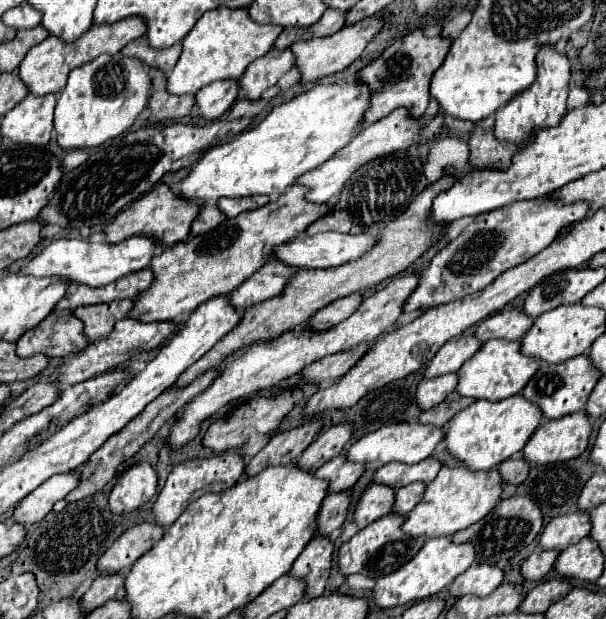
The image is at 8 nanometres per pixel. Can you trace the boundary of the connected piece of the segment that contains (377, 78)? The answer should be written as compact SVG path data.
M413 30L409 34L405 34L403 38L395 40L377 60L373 60L369 66L365 66L357 78L361 78L363 82L369 82L371 88L371 106L365 114L365 124L377 122L379 118L387 116L389 112L393 112L395 108L405 106L415 118L419 118L431 100L429 94L429 80L433 76L433 72L441 66L441 62L445 60L449 46L451 46L451 38L443 36L441 32L435 36L425 36L423 30Z

